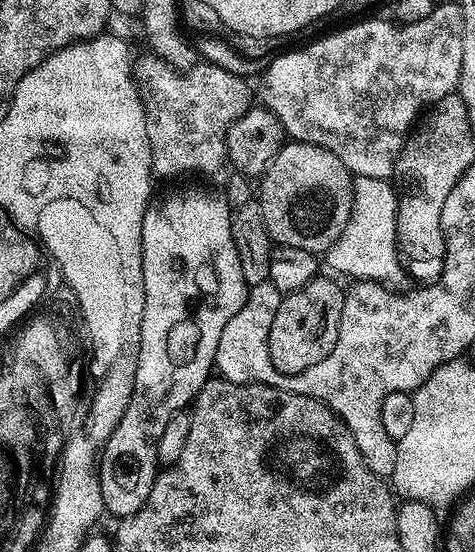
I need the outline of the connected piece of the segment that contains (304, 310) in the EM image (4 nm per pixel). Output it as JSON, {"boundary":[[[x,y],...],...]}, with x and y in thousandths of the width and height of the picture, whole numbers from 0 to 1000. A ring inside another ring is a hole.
{"boundary":[[[663,500],[655,513],[629,520],[629,527],[602,531],[585,543],[579,580],[566,594],[564,627],[571,658],[579,658],[587,674],[604,679],[636,676],[697,643],[714,607],[728,525],[716,524],[699,509],[703,504],[693,502]]]}

